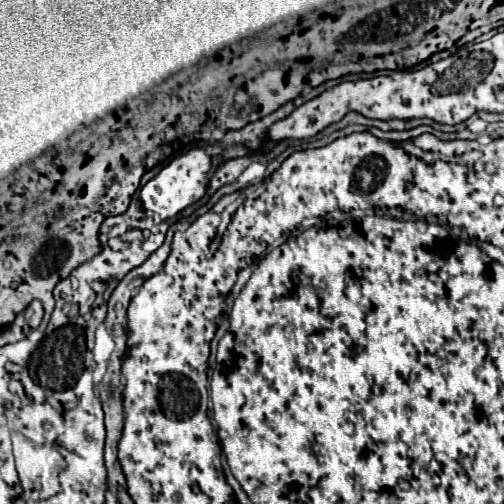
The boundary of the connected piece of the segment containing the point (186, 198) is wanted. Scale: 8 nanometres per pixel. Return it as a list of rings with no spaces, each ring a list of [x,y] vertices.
[[[190,149],[188,153],[172,159],[166,167],[158,171],[156,177],[152,177],[142,189],[140,189],[140,199],[146,211],[156,213],[162,221],[174,217],[178,211],[188,207],[190,203],[198,201],[206,193],[206,185],[210,179],[212,171],[212,159],[204,153],[204,149]]]

